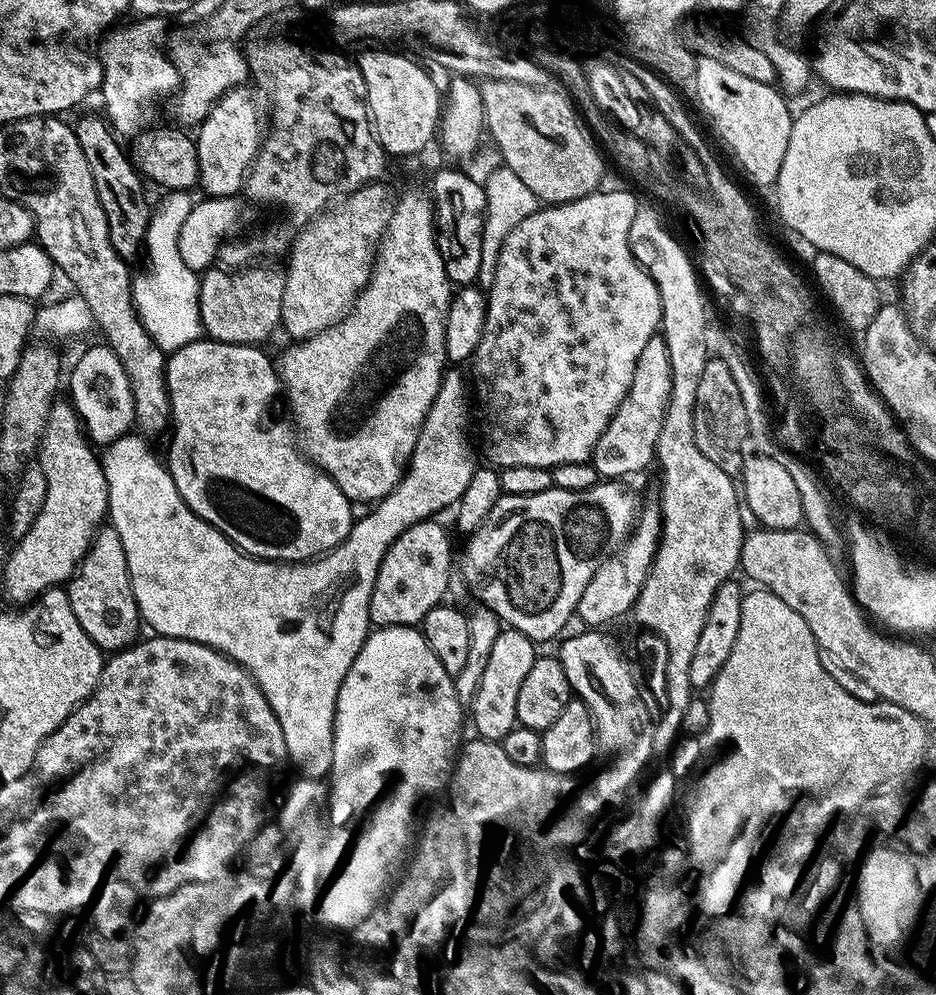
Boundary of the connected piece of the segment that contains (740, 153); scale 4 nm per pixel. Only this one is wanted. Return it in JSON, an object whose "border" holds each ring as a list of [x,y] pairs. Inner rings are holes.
{"border":[[[701,55],[696,62],[696,71],[692,78],[696,90],[696,98],[703,110],[708,114],[721,138],[730,146],[737,160],[758,186],[771,187],[780,176],[786,148],[789,146],[793,113],[782,100],[783,95],[772,85],[756,82],[752,78],[743,77],[730,66],[726,66],[721,57]]]}

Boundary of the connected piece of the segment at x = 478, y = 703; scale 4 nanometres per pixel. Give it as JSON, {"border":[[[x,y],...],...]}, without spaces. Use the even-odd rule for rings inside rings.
{"border":[[[505,627],[499,634],[498,638],[494,638],[494,646],[490,646],[490,656],[486,658],[486,668],[482,670],[482,680],[478,682],[478,690],[474,694],[474,698],[470,701],[470,724],[476,727],[475,735],[482,740],[500,741],[506,734],[510,734],[510,730],[517,727],[516,722],[516,706],[518,704],[518,689],[522,686],[522,682],[526,679],[526,674],[530,670],[530,666],[534,666],[538,655],[537,645],[526,634],[522,634],[516,628]]]}

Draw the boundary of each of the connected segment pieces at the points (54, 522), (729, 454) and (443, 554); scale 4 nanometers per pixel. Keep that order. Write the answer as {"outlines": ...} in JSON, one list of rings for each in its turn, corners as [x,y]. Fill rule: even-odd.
{"outlines":[[[[56,402],[50,410],[38,463],[46,474],[46,496],[30,530],[15,541],[16,549],[7,553],[2,579],[5,594],[16,606],[35,600],[48,588],[67,585],[108,514],[108,483],[102,460],[71,403]]],[[[719,358],[708,359],[706,370],[702,370],[702,379],[698,382],[695,410],[696,441],[702,454],[706,454],[706,458],[710,458],[710,462],[714,462],[714,466],[727,476],[739,477],[744,471],[744,443],[748,440],[748,429],[750,423],[746,409],[729,366]]],[[[435,519],[420,520],[407,528],[386,550],[382,566],[378,566],[378,578],[374,578],[374,590],[370,594],[370,621],[376,628],[410,628],[424,621],[424,616],[447,597],[447,582],[454,567],[452,544],[448,532]]]]}

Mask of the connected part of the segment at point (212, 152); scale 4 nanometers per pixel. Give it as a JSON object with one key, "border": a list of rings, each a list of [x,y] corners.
{"border":[[[239,86],[228,91],[198,125],[197,132],[200,133],[195,133],[194,139],[200,175],[199,190],[204,191],[201,193],[208,198],[235,197],[244,187],[248,169],[252,167],[252,160],[260,149],[262,139],[260,108],[248,86]]]}

